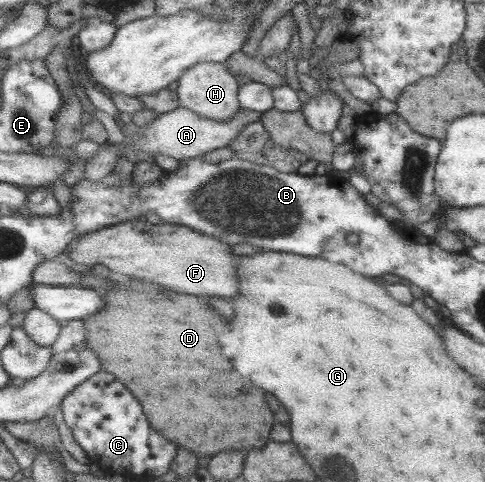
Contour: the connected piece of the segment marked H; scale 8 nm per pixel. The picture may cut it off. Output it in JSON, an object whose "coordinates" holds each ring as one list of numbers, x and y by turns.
{"coordinates":[[203,62,203,64,195,64,195,66,187,68,177,78,178,86,175,93,180,106,192,110,195,114,200,114,201,117,226,121,240,109,237,100,239,85,237,85,235,77,236,75,225,69,223,63]]}

